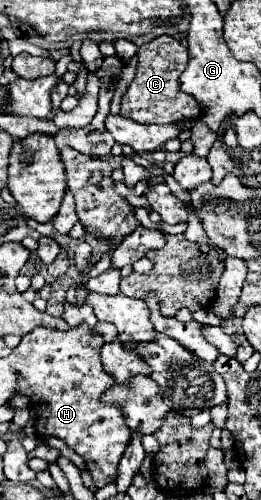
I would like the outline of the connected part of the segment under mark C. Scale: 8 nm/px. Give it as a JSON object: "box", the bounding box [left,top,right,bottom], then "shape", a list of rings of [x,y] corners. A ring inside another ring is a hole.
{"box":[121,35,201,123],"shape":[[[161,35],[145,45],[139,47],[139,59],[137,59],[137,73],[133,83],[123,95],[121,101],[121,115],[131,117],[139,123],[177,123],[187,119],[197,119],[201,113],[201,107],[195,99],[191,99],[187,93],[179,91],[179,69],[185,69],[187,65],[187,47],[179,43],[177,39],[169,35]]]}

